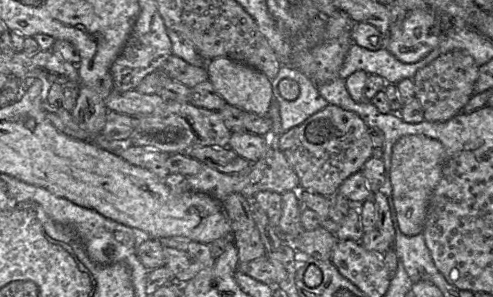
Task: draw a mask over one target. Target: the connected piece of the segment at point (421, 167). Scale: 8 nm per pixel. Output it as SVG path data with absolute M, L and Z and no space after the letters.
M406 135L393 146L390 158L389 178L395 219L400 231L406 236L423 232L428 205L434 189L442 176L447 160L443 145L425 135Z

